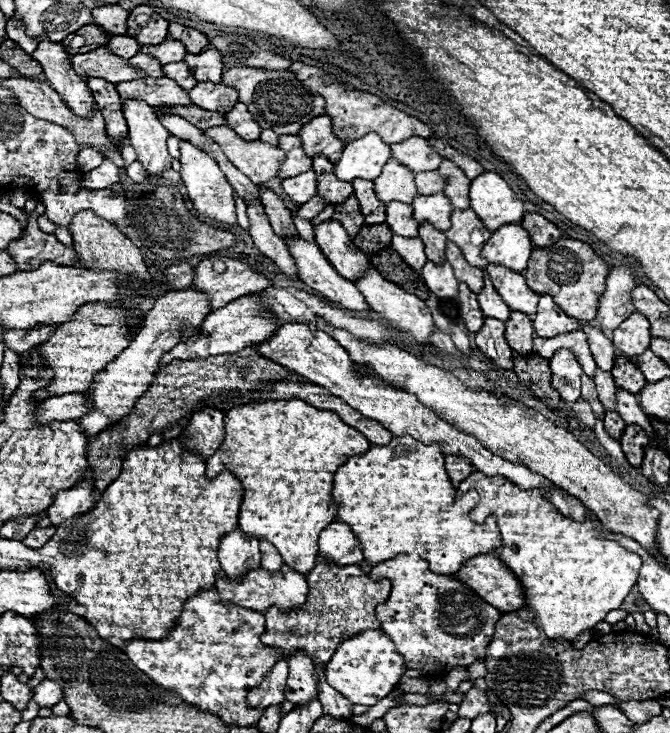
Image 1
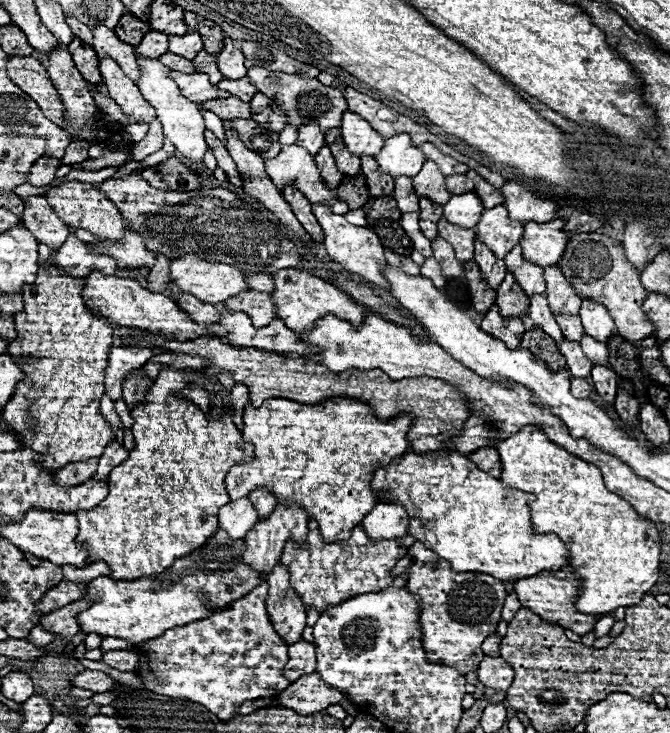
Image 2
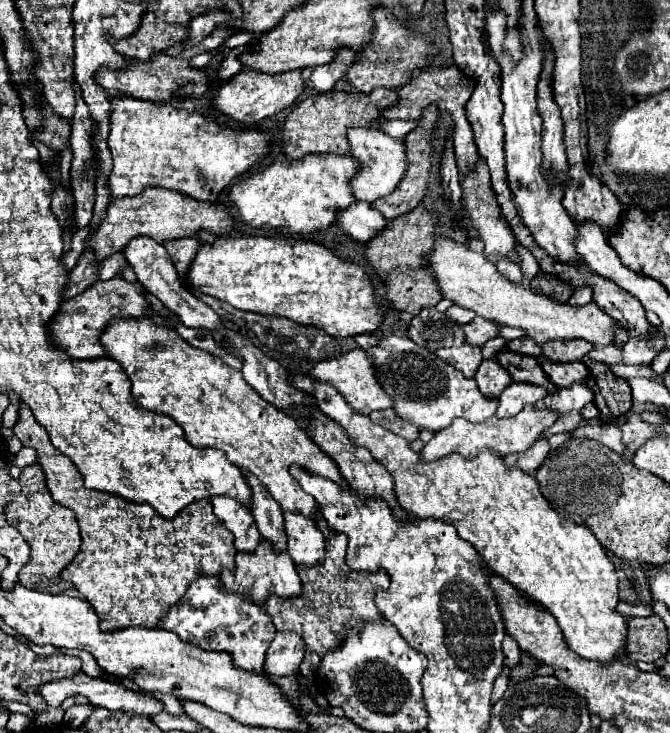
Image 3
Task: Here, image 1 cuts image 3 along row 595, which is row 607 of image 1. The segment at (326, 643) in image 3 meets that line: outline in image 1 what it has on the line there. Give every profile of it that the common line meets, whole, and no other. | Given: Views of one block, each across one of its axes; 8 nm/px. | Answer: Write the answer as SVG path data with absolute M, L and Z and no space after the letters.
M318 560L318 564L308 572L310 592L306 604L292 612L280 612L278 608L270 608L266 616L266 632L262 642L266 646L274 646L284 652L284 656L292 656L296 652L304 652L312 656L314 664L324 666L336 652L336 648L348 640L352 634L360 634L368 628L380 628L374 606L384 604L390 596L390 582L372 582L360 565L336 566Z

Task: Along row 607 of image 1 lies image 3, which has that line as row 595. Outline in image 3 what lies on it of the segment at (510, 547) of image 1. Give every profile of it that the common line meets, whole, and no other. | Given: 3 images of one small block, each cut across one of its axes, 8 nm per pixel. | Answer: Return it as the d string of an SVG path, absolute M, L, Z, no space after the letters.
M290 372L290 384L306 394L312 392L312 396L316 396L318 408L346 430L350 442L354 446L368 448L370 454L386 466L386 470L394 478L394 492L398 504L408 514L416 518L434 518L452 524L458 530L458 536L468 540L476 548L476 552L484 558L484 562L490 566L494 574L502 576L528 598L542 604L556 618L566 644L576 654L588 660L596 660L600 664L612 664L616 660L622 660L620 650L626 650L626 618L616 610L616 604L620 602L616 568L606 556L602 544L588 528L568 518L562 518L558 512L550 508L550 504L540 494L534 476L524 474L520 468L506 466L502 462L502 456L492 454L488 450L484 450L484 454L478 454L474 460L466 460L460 454L448 454L446 458L434 462L418 462L418 454L410 450L408 440L384 430L382 426L372 424L368 416L362 416L356 410L352 410L334 386L324 382L320 384L302 372Z

